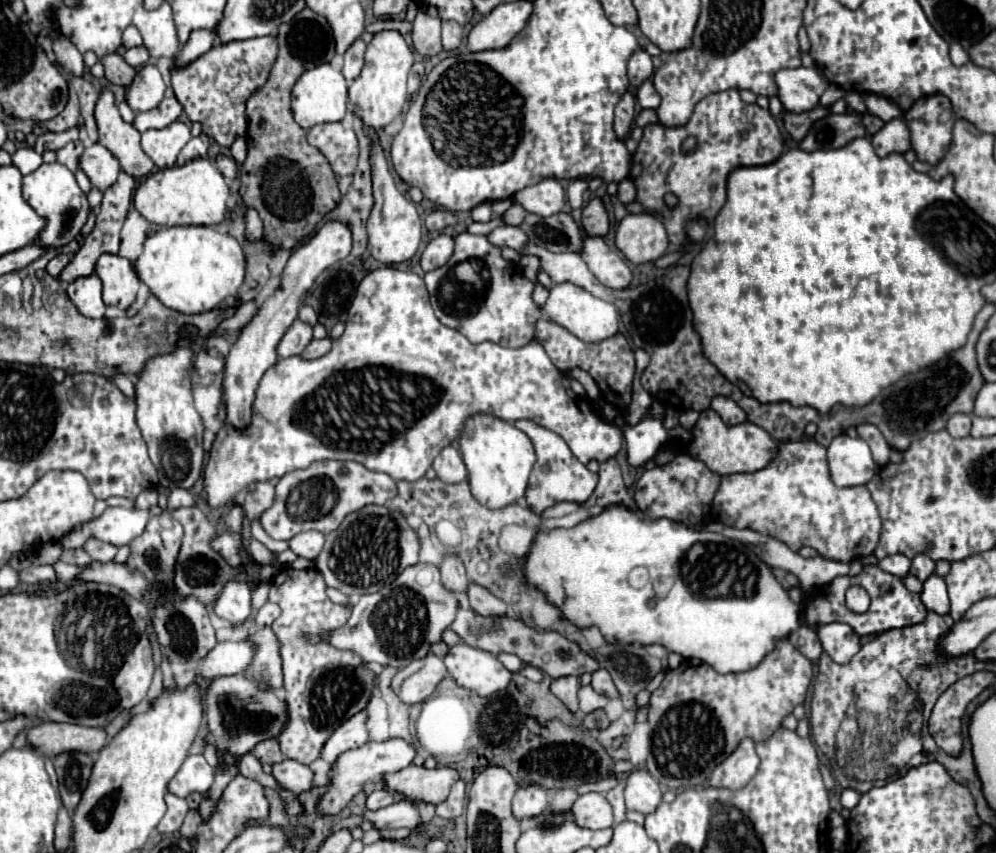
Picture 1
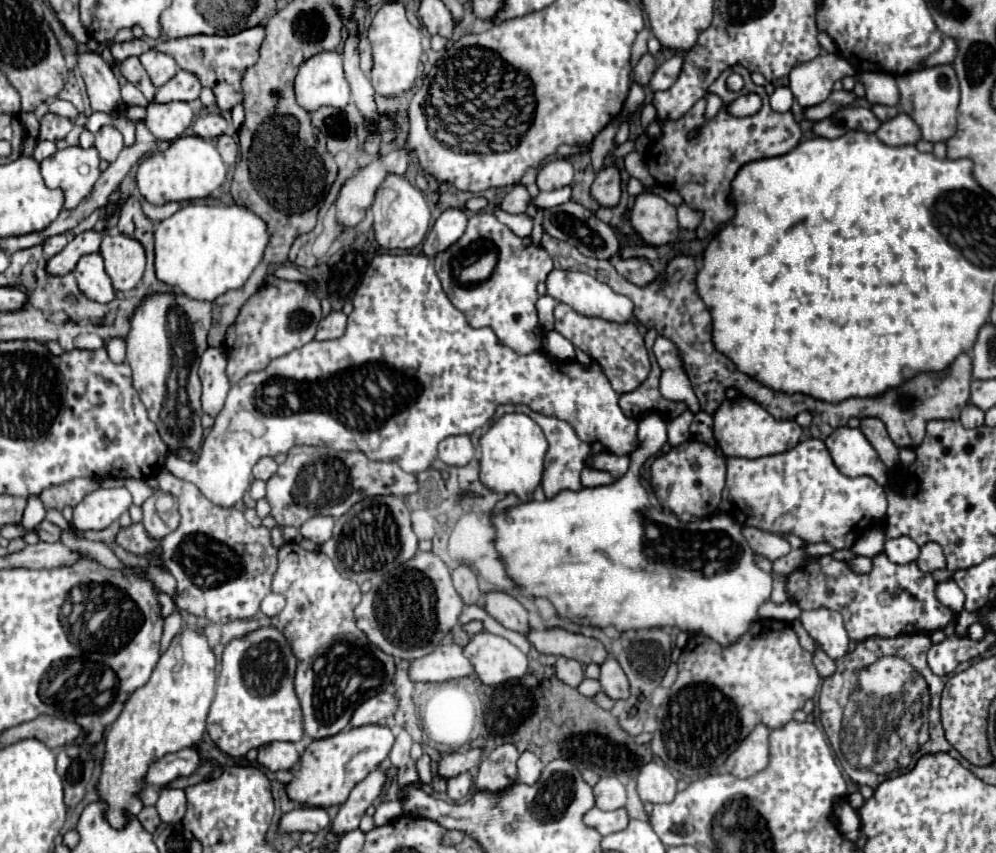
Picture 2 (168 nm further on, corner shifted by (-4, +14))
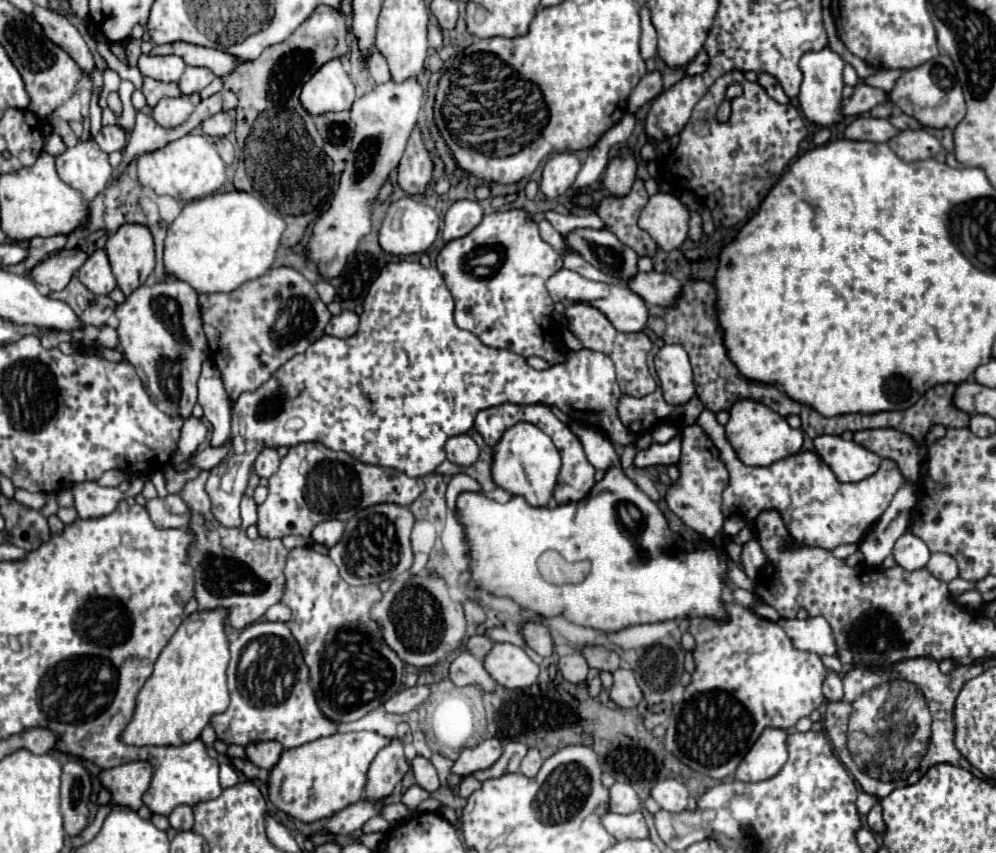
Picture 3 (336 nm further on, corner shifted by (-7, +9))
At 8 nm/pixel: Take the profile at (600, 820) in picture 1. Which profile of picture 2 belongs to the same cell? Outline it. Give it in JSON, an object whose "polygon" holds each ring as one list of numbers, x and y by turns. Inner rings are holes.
{"polygon":[[603,777,595,787,595,799,597,799,597,807,603,811,613,811,625,805,627,801,627,793,625,793,625,785,617,779,617,777]]}

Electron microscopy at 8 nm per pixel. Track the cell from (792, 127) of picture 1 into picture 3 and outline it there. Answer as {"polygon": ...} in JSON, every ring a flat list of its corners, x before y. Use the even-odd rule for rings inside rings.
{"polygon":[[856,84,854,94,842,100,842,116,860,116,868,112,874,104,886,102,886,98,888,94,878,88,872,88,868,84]]}

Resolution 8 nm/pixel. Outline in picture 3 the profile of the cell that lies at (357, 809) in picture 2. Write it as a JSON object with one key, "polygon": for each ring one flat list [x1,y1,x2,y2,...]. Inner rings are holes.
{"polygon":[[392,738,392,742,386,748,382,748,374,762,370,764,364,798,370,802,380,802,386,796,390,796,394,786,408,772,408,768,410,764,404,758,402,742,398,738]]}

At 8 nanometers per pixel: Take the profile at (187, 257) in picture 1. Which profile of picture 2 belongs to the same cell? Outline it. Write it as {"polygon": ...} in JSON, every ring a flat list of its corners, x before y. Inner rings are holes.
{"polygon":[[189,203,155,229,157,277,191,299,213,301,245,285,247,277,261,263,269,237,267,223,245,205]]}

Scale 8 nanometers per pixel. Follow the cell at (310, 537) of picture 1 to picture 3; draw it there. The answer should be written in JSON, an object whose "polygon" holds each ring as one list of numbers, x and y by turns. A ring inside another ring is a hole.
{"polygon":[[326,520,326,522,320,522,318,526,314,526,312,540,330,548,330,546,334,546,342,538,342,530,344,530,342,522,338,522,338,520]]}

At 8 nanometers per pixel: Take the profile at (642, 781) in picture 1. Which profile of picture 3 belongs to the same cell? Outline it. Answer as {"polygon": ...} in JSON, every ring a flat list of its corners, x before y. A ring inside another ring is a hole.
{"polygon":[[674,778,658,780,652,786,650,796,660,804,660,808,664,808,668,812,682,812,686,808,686,802,688,802,686,786]]}

